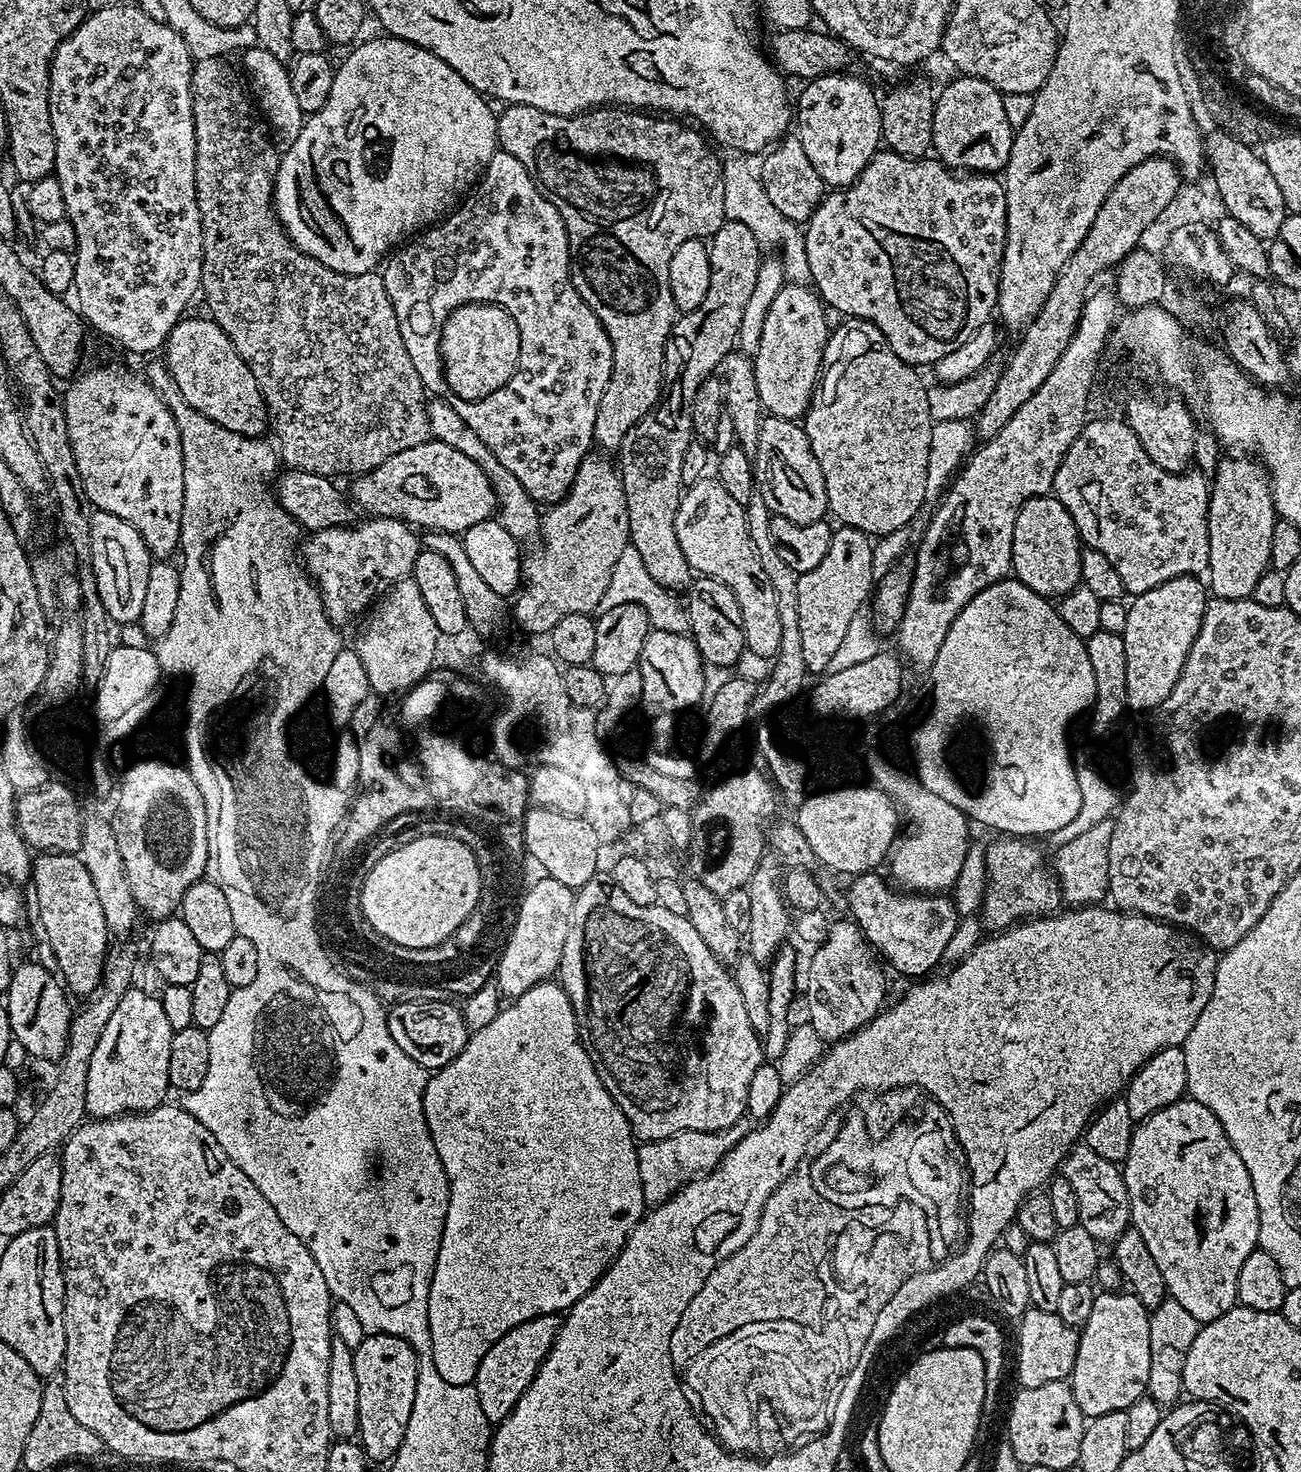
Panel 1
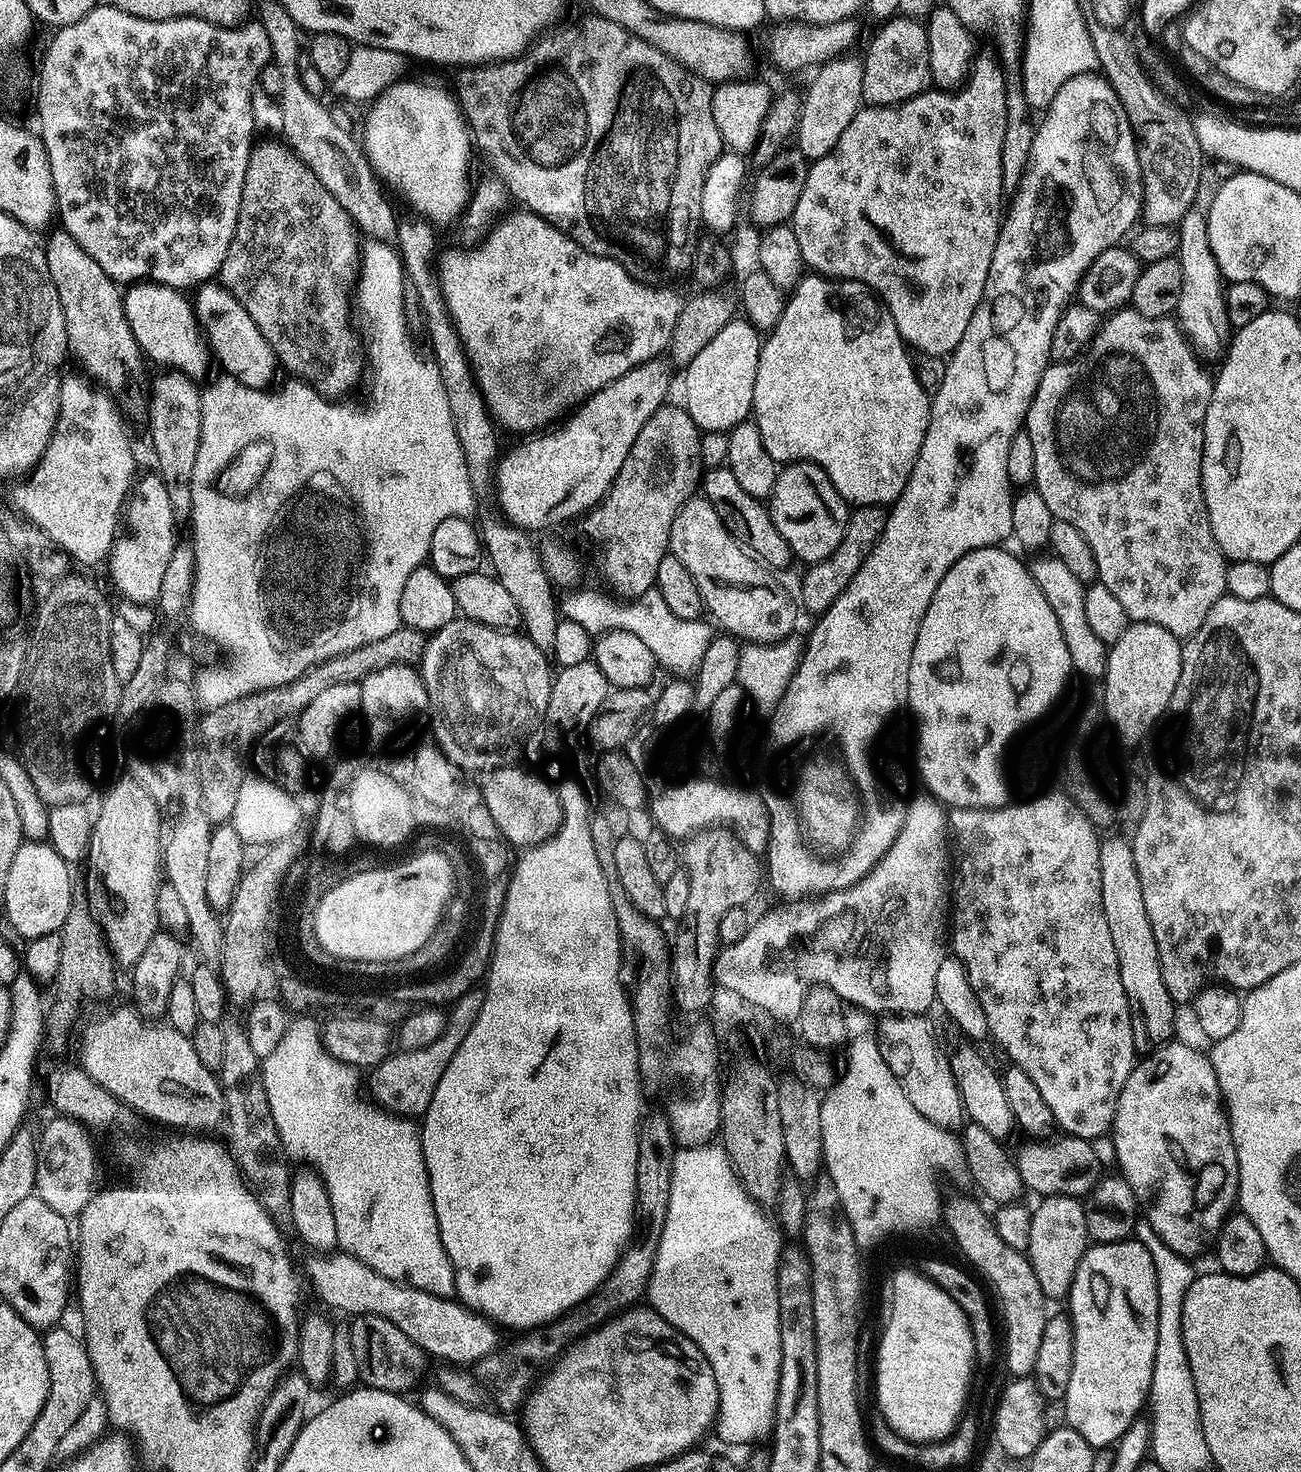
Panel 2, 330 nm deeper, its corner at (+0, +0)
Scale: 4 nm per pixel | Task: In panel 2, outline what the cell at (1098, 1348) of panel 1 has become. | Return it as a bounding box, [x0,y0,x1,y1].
[1063,1238,1158,1450]

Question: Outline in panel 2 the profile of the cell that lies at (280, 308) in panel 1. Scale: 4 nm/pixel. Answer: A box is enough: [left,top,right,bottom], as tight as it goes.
[218,139,366,398]

